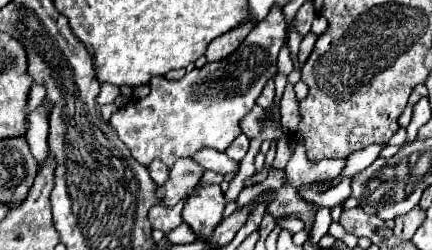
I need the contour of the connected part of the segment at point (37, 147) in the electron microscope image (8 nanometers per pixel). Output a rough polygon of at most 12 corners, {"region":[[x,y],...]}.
{"region":[[51,102],[29,114],[27,144],[41,164],[49,152]]}

